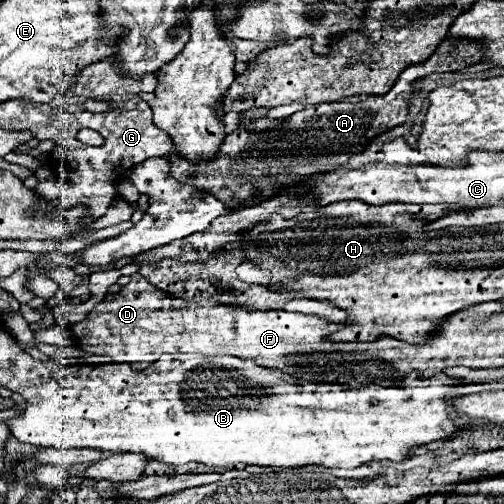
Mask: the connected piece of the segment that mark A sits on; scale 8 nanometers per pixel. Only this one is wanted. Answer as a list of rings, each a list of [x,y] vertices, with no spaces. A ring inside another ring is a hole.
[[[444,39],[428,61],[408,67],[408,71],[398,77],[386,95],[374,95],[360,103],[338,101],[306,107],[304,111],[288,117],[278,129],[268,133],[236,129],[234,133],[226,135],[216,159],[210,159],[210,163],[192,167],[186,163],[186,159],[172,153],[170,173],[182,183],[198,187],[200,191],[210,191],[218,199],[226,199],[226,203],[246,203],[246,199],[254,199],[254,191],[278,191],[278,187],[294,183],[298,173],[312,175],[314,171],[330,171],[330,167],[340,167],[346,163],[348,153],[362,151],[372,137],[406,121],[410,103],[408,99],[416,79],[422,79],[430,73],[458,71],[474,63],[478,63],[478,47],[474,47],[474,43],[454,43],[452,39]]]

